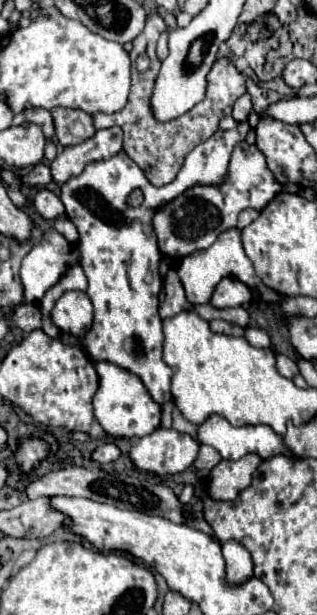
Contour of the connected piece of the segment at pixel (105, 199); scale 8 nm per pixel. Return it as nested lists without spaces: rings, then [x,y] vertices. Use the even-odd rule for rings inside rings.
[[[240,123],[230,131],[218,129],[208,141],[200,143],[186,155],[176,179],[162,187],[154,187],[124,151],[112,159],[90,163],[78,177],[68,179],[60,187],[60,199],[66,207],[66,215],[80,233],[80,265],[88,277],[86,293],[94,305],[94,323],[88,335],[82,337],[82,347],[88,355],[92,353],[94,361],[110,361],[118,367],[130,369],[144,381],[150,395],[158,403],[172,399],[172,369],[162,361],[164,333],[162,319],[158,315],[162,253],[158,249],[152,217],[156,209],[182,195],[186,189],[196,185],[224,183],[232,149],[236,143],[246,139],[246,133],[248,123]],[[136,187],[144,191],[144,203],[132,209],[126,205],[126,197]]]

